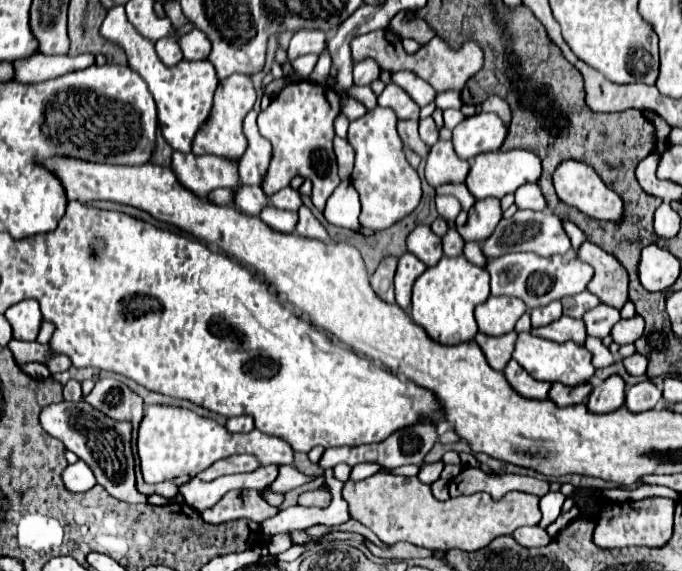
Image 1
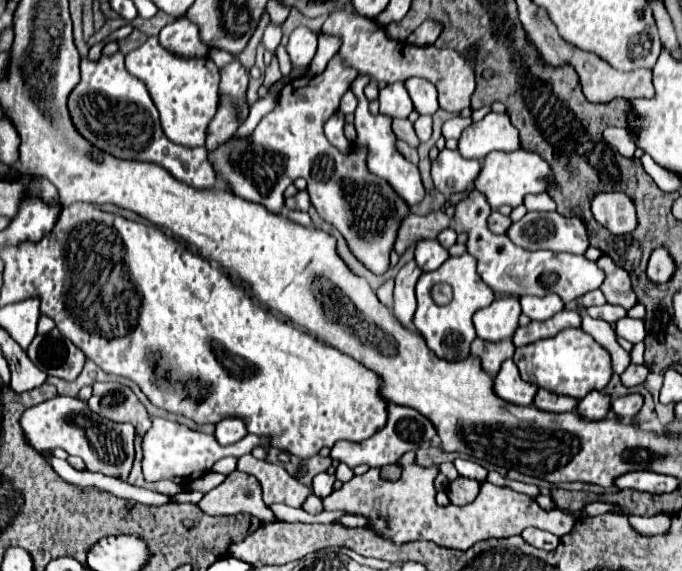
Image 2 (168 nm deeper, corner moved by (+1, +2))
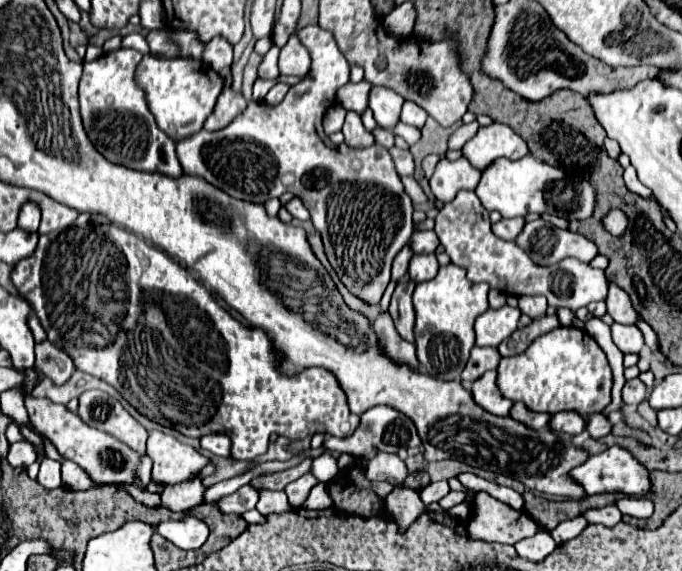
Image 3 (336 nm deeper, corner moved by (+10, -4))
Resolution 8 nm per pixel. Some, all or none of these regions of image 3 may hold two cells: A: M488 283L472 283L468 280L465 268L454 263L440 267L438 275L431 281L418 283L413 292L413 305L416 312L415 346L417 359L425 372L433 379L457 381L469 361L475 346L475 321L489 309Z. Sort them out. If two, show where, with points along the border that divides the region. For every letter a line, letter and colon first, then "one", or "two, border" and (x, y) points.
A: one

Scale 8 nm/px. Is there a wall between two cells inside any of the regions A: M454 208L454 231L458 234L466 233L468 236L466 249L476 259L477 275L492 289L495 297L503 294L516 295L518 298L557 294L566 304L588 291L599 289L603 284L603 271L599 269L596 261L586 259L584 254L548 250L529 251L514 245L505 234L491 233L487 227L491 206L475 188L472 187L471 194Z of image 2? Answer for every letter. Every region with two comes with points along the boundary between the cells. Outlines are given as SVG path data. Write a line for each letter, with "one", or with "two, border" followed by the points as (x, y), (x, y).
A: one

